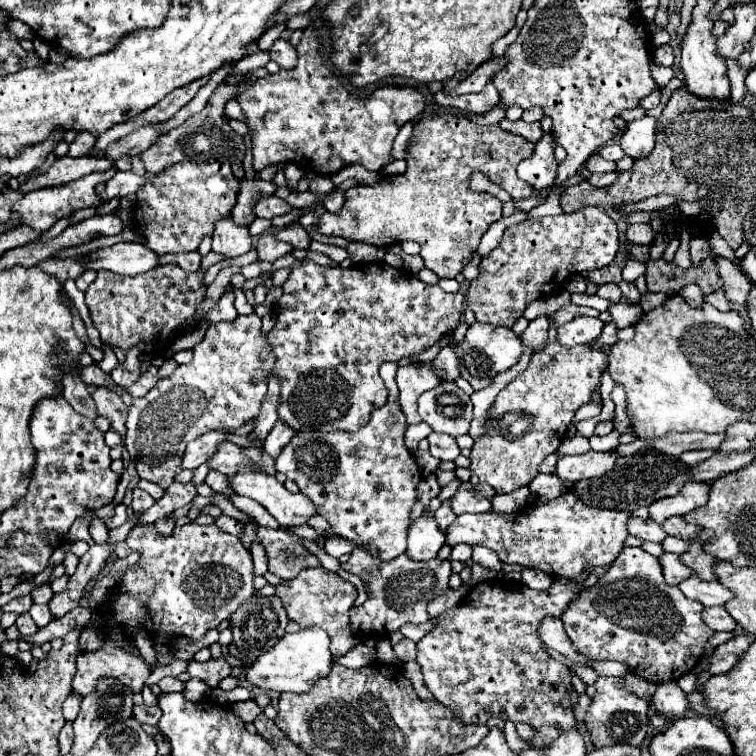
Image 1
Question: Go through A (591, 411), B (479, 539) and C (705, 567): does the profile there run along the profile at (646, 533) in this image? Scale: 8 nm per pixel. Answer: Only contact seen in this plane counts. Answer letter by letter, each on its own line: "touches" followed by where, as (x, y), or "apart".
A: apart
B: touches (626, 524)
C: apart

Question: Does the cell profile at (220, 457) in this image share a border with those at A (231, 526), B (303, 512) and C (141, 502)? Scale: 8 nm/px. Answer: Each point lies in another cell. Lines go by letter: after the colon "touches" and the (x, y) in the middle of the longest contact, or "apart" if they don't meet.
A: apart
B: touches (239, 467)
C: apart

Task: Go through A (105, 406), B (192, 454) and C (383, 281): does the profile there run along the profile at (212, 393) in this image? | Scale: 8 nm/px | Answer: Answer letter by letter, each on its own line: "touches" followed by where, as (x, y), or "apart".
A: touches (126, 422)
B: touches (195, 439)
C: touches (272, 355)

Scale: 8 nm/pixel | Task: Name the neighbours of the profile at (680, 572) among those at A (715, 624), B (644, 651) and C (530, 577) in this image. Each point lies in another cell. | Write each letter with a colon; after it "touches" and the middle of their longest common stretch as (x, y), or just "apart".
A: apart
B: touches (663, 577)
C: apart

